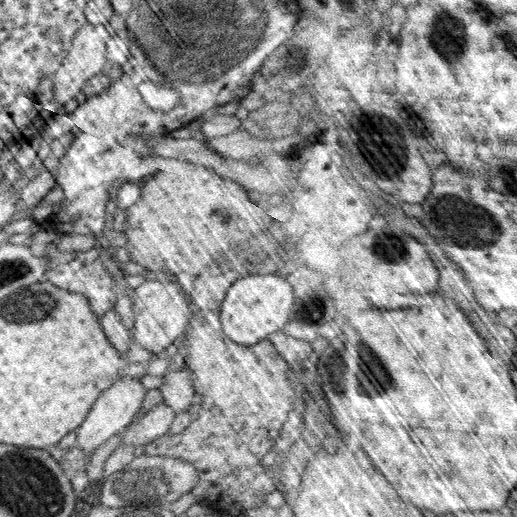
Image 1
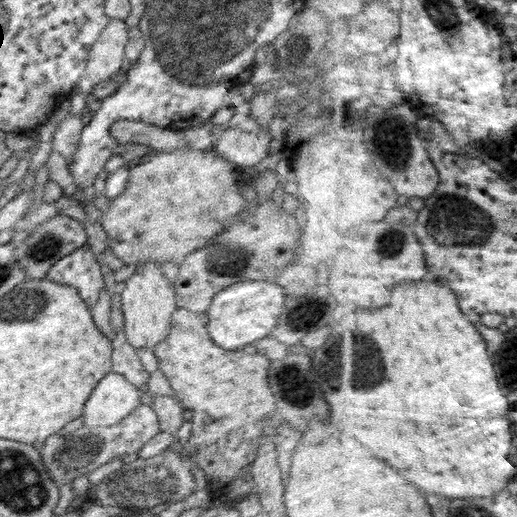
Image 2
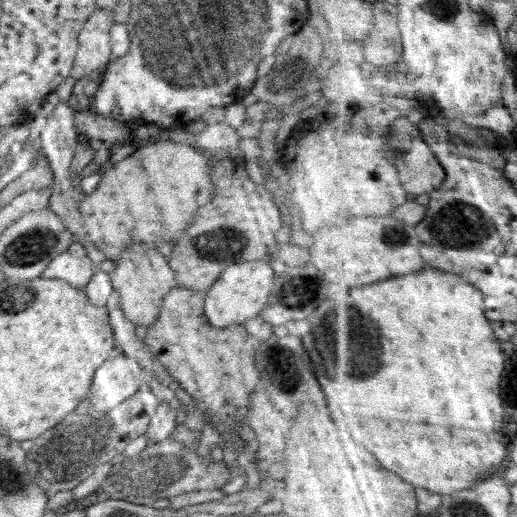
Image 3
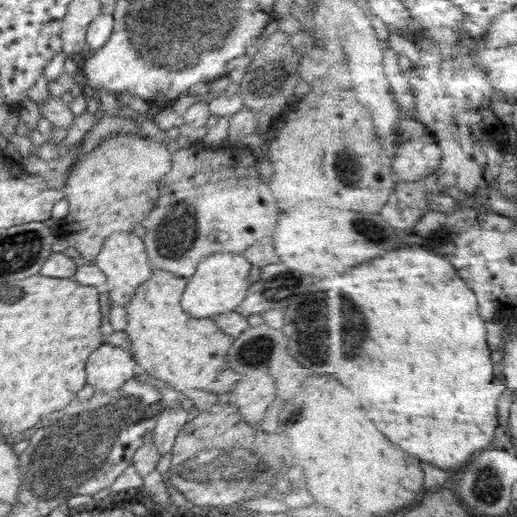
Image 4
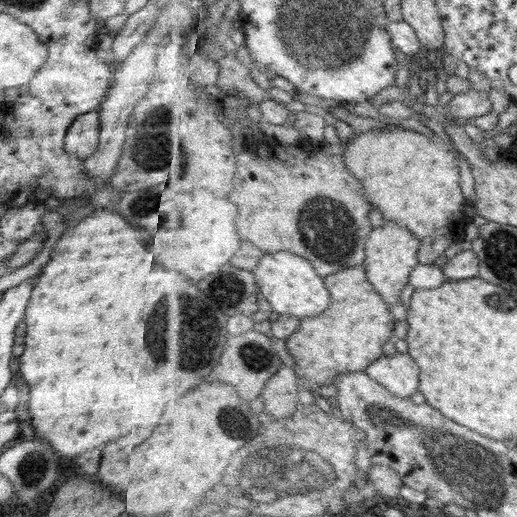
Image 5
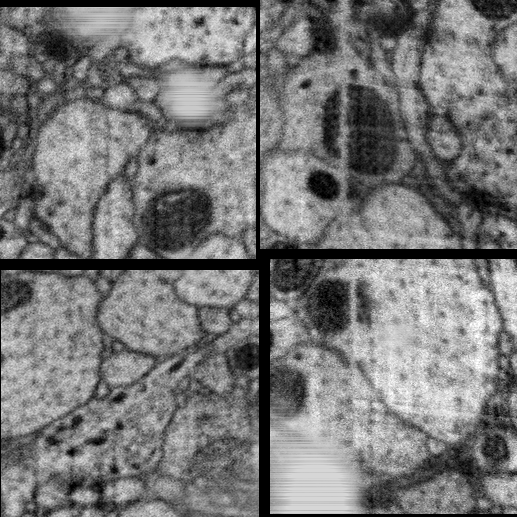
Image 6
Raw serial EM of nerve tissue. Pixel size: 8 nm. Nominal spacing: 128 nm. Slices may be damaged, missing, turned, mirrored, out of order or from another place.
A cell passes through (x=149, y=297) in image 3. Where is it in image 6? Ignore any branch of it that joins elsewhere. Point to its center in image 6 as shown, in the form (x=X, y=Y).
(x=114, y=233)

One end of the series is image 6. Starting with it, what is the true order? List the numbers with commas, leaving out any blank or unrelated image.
6, 5, 4, 3, 2, 1

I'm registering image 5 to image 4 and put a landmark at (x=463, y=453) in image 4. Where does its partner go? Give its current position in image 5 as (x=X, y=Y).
(x=56, y=449)

